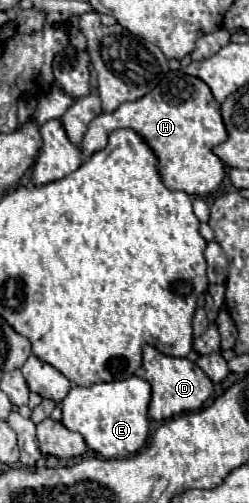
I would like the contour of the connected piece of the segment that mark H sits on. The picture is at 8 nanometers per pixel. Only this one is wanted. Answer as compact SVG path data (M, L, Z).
M177 70L175 74L167 74L149 94L145 94L143 98L135 100L135 102L125 102L121 104L115 112L109 114L99 114L91 124L89 130L81 142L81 150L85 156L91 156L93 152L101 150L107 146L107 138L113 130L119 128L133 128L137 130L147 142L149 146L155 150L157 158L159 158L159 172L163 178L163 184L169 190L181 190L193 196L207 196L211 192L215 192L219 188L219 184L225 178L225 166L223 162L213 154L213 148L223 144L227 140L227 130L221 118L221 108L217 104L217 100L211 94L211 88L195 76L185 74L183 70Z

